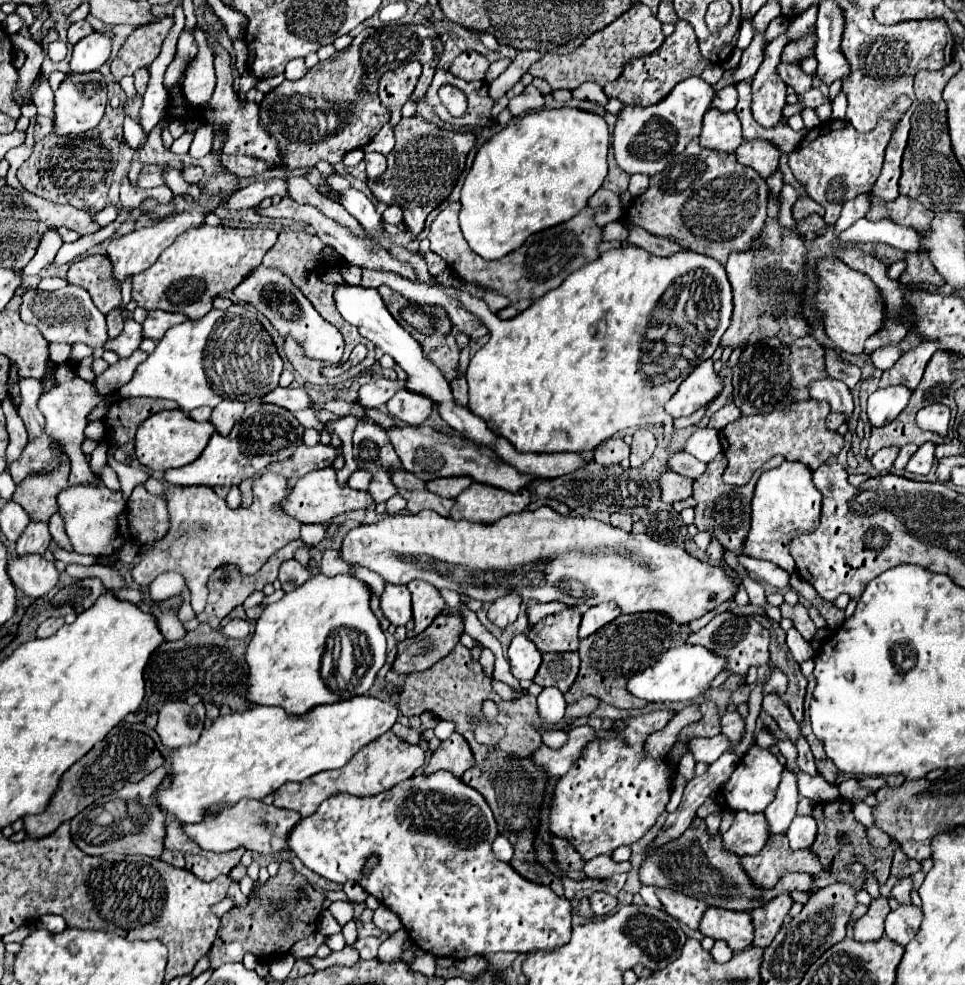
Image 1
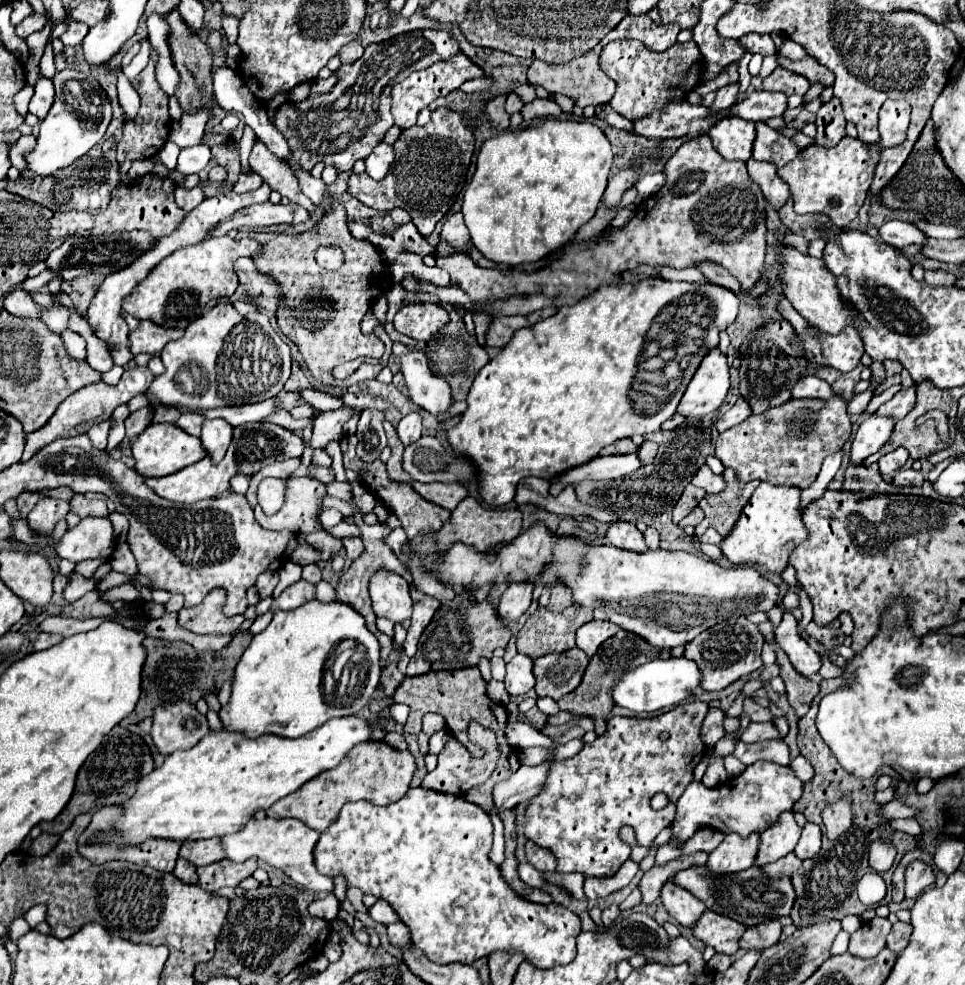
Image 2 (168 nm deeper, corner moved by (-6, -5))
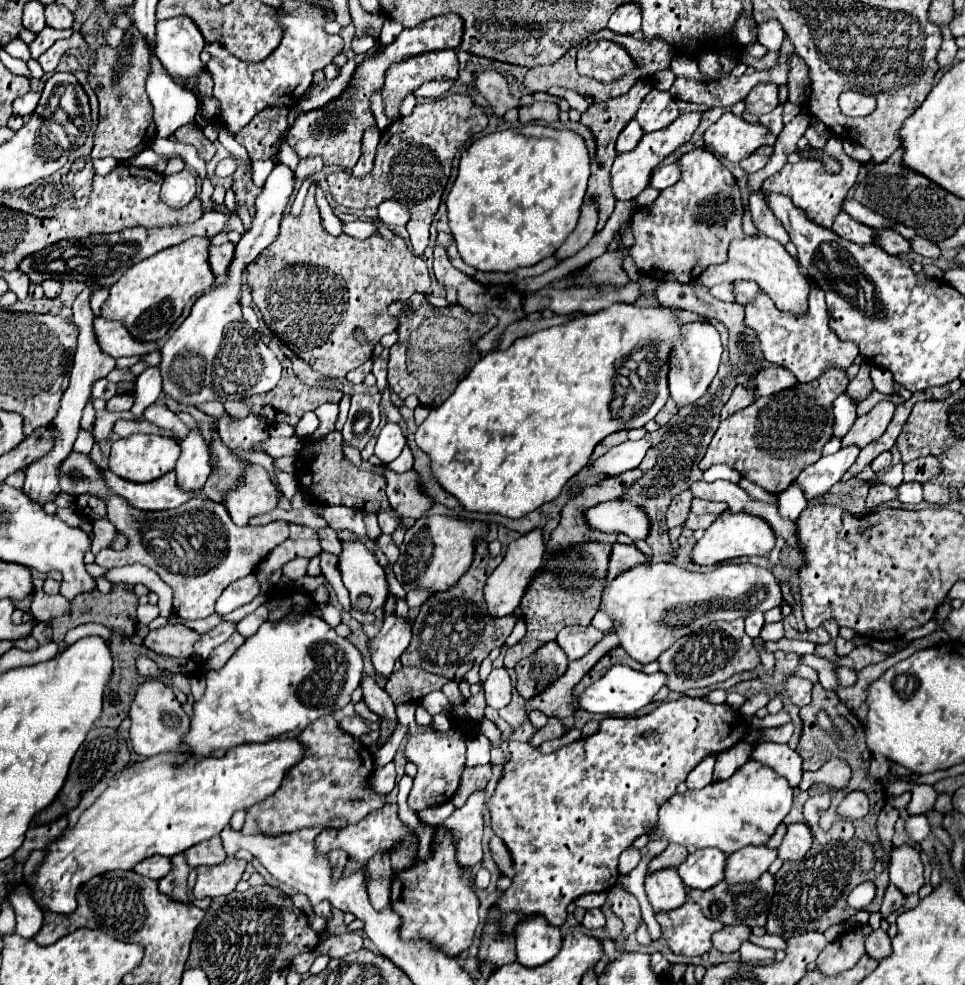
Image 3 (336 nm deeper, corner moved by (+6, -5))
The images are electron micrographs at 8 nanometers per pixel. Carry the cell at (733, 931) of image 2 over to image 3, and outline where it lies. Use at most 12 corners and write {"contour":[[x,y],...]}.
{"contour":[[688,899],[654,913],[674,955],[700,957],[724,925]]}

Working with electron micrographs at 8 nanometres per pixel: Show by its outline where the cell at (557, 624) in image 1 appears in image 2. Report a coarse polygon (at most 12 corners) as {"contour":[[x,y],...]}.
{"contour":[[572,605],[538,607],[518,633],[518,651],[538,659],[576,647],[592,619]]}

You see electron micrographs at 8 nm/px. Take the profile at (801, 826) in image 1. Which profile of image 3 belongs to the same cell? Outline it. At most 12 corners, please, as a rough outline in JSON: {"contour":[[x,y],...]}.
{"contour":[[788,825],[778,847],[782,861],[802,859],[812,843],[810,827]]}

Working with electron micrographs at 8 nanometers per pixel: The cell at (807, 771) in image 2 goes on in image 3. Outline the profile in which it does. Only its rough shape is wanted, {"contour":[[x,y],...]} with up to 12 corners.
{"contour":[[832,758],[818,771],[803,772],[798,788],[806,791],[823,783],[840,790],[846,787],[851,769]]}

